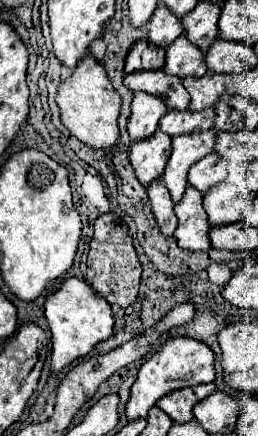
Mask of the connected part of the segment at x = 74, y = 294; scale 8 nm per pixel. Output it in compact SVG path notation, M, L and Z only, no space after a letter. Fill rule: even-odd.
M66 278L62 284L46 298L46 320L52 330L52 372L62 370L72 360L90 354L90 350L106 340L114 328L112 308L104 296L100 296L86 280Z

